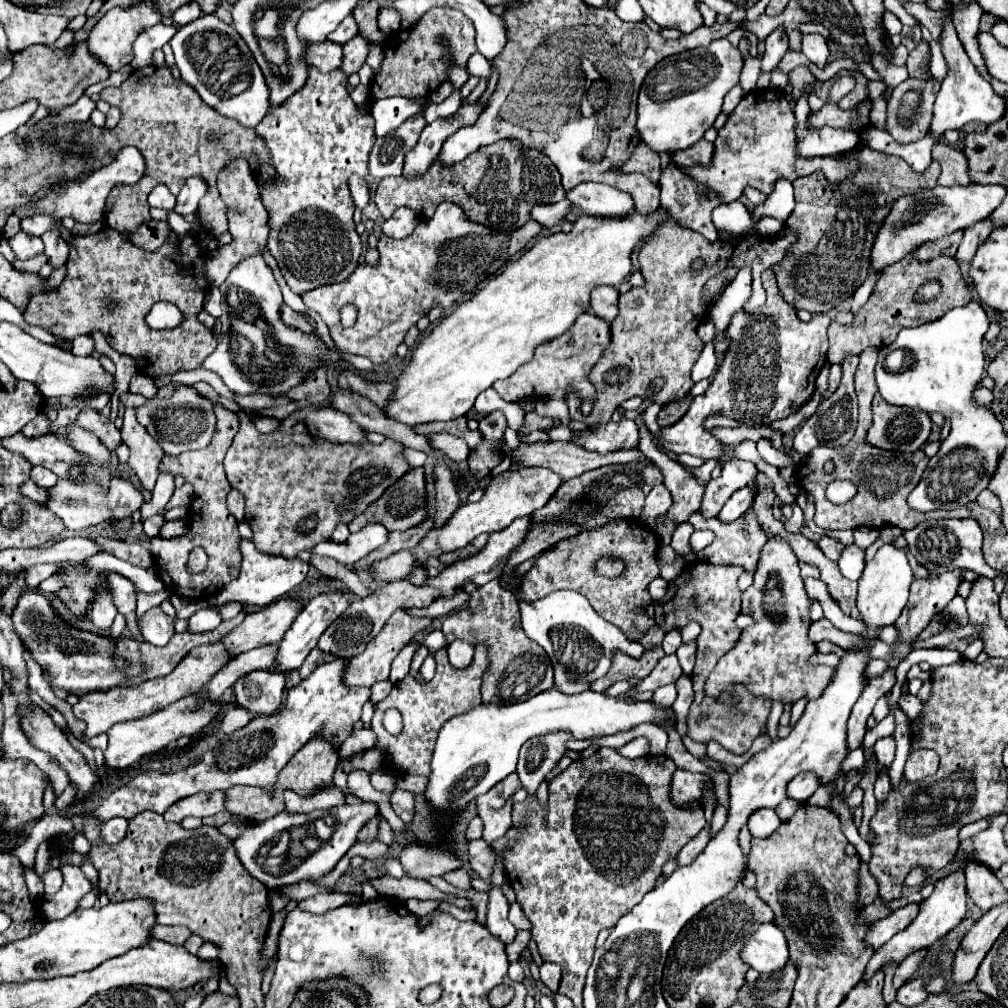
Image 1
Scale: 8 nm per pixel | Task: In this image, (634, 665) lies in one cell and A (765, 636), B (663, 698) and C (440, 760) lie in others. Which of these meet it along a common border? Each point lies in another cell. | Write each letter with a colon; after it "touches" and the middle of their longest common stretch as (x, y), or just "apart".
A: apart
B: apart
C: touches (597, 691)

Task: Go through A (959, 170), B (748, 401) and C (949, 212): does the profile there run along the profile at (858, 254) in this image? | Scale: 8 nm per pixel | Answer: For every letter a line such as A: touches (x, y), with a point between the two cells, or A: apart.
A: touches (940, 169)
B: touches (779, 290)
C: touches (889, 214)

